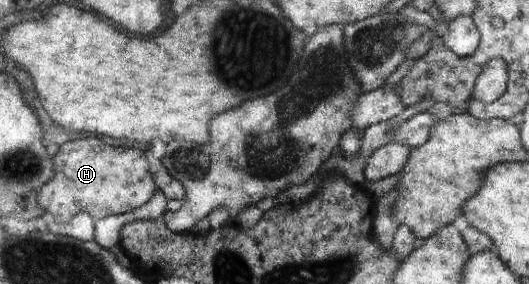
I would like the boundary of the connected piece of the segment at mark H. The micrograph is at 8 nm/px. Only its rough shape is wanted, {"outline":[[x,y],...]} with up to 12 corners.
{"outline":[[112,137],[66,143],[39,202],[57,222],[152,201],[146,152]]}

